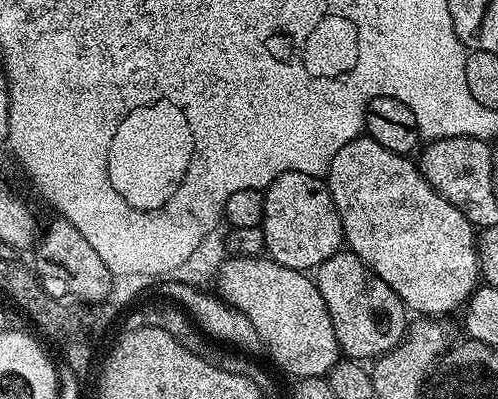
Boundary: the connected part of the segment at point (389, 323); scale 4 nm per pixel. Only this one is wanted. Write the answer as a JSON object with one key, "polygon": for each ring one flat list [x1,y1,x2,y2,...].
{"polygon":[[342,250,331,254,331,258,315,270,315,279,323,302,327,302,327,314,331,314,337,344,346,357,369,362,392,352,406,339,404,302,354,252]]}

